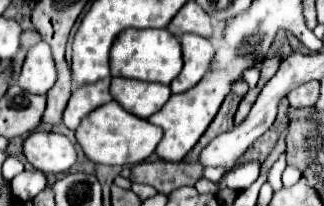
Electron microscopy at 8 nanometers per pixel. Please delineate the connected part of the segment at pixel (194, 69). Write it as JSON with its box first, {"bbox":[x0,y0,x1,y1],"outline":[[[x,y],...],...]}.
{"bbox":[171,34,215,94],"outline":[[[183,34],[181,36],[181,50],[183,50],[183,70],[171,82],[171,92],[179,94],[193,88],[209,70],[209,64],[215,56],[215,48],[207,38],[197,34]]]}

